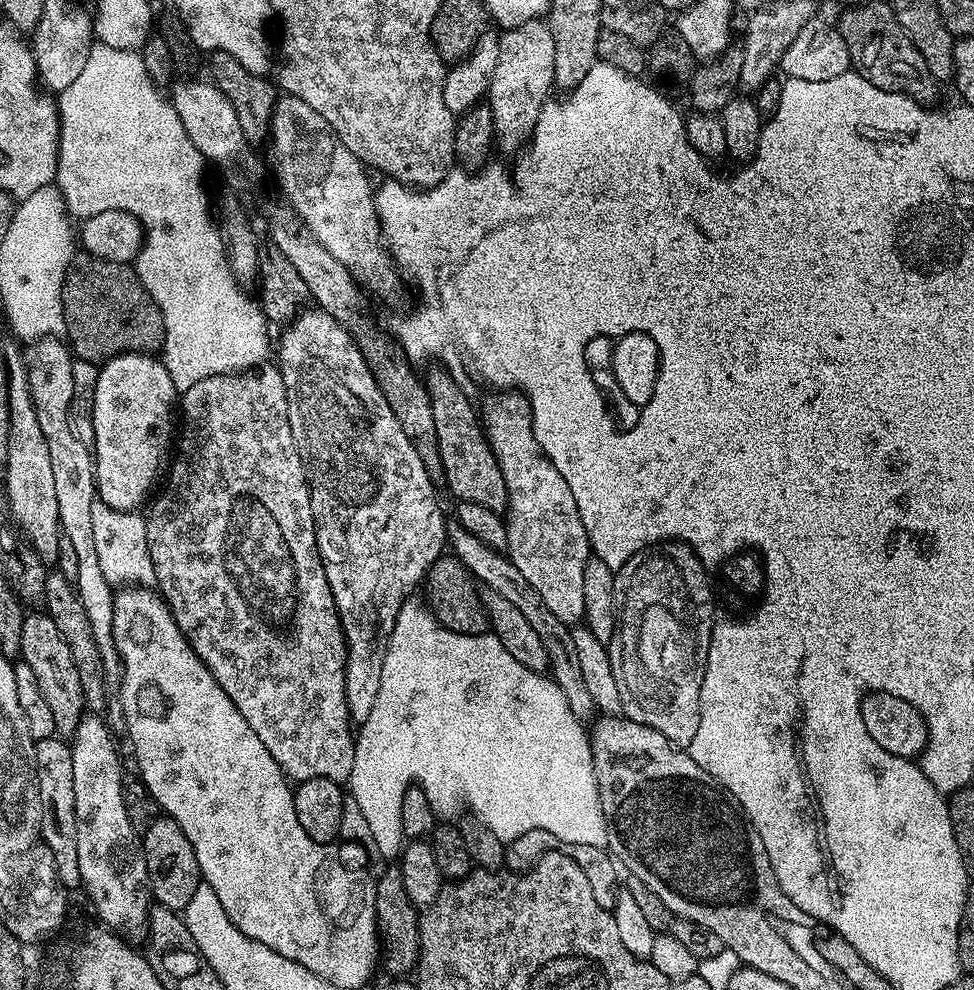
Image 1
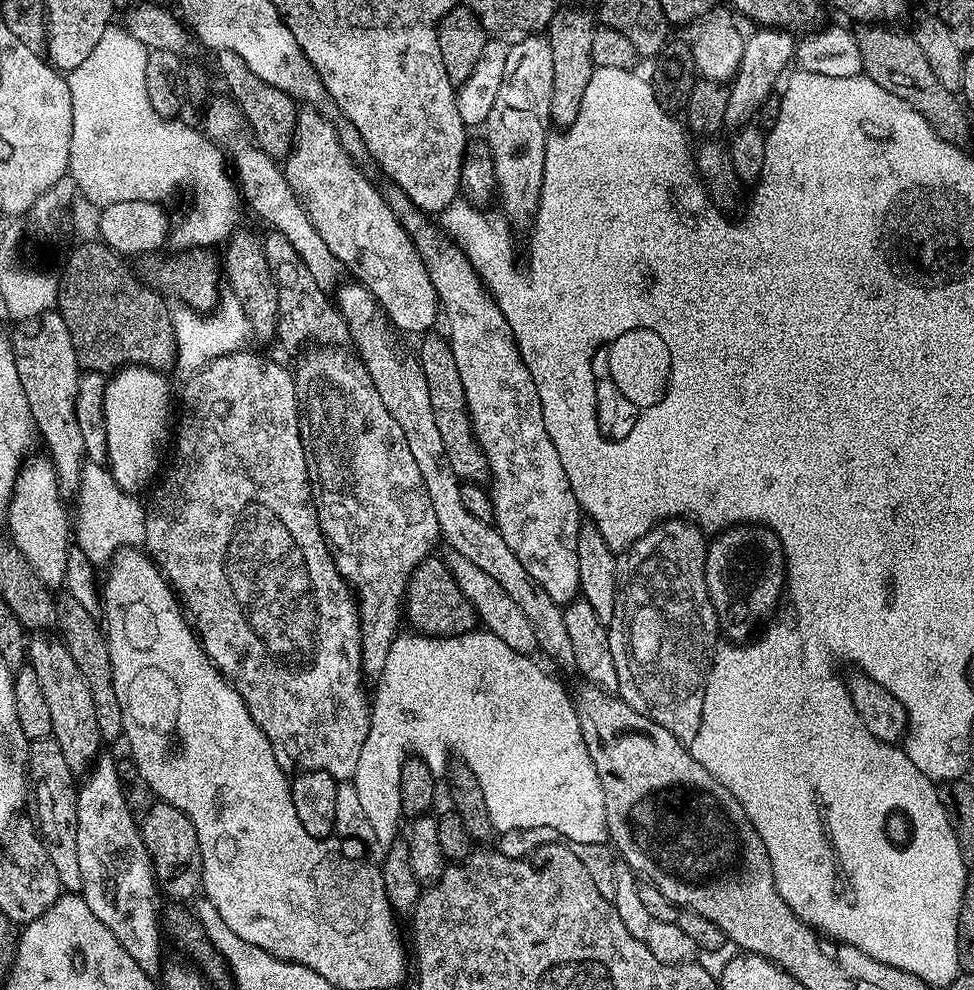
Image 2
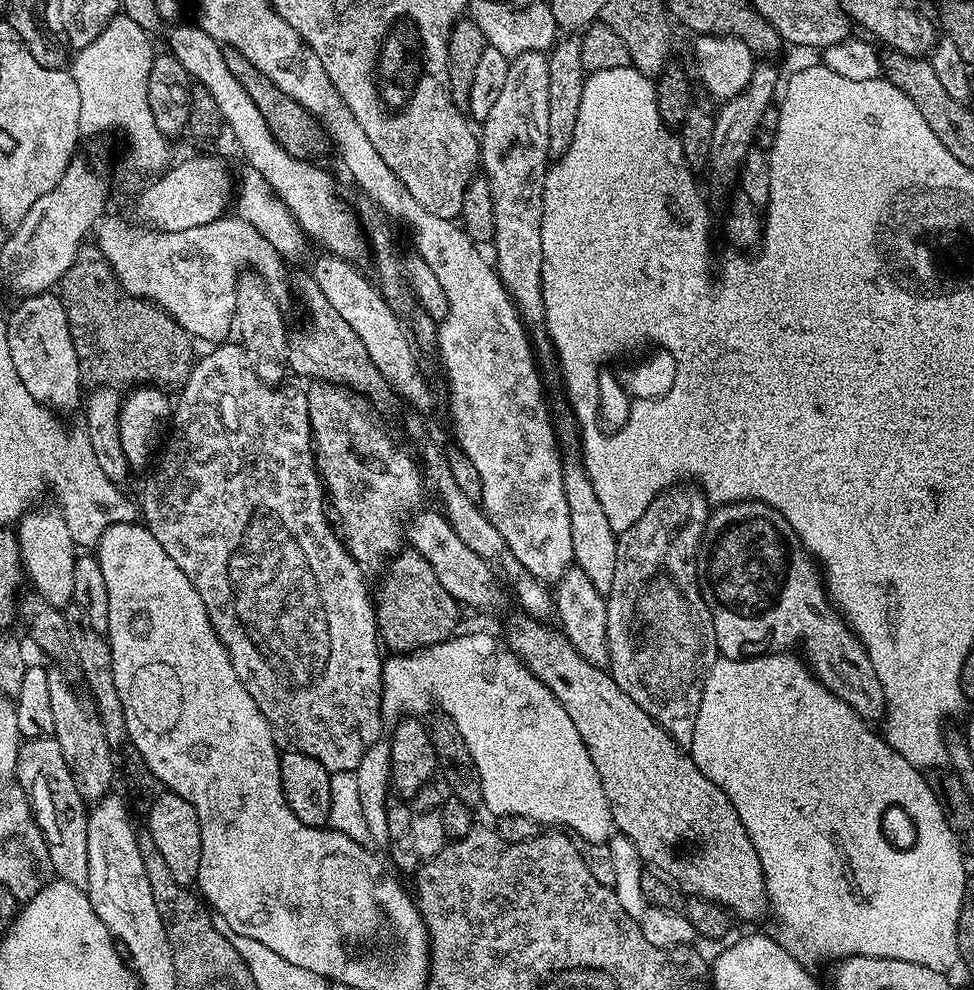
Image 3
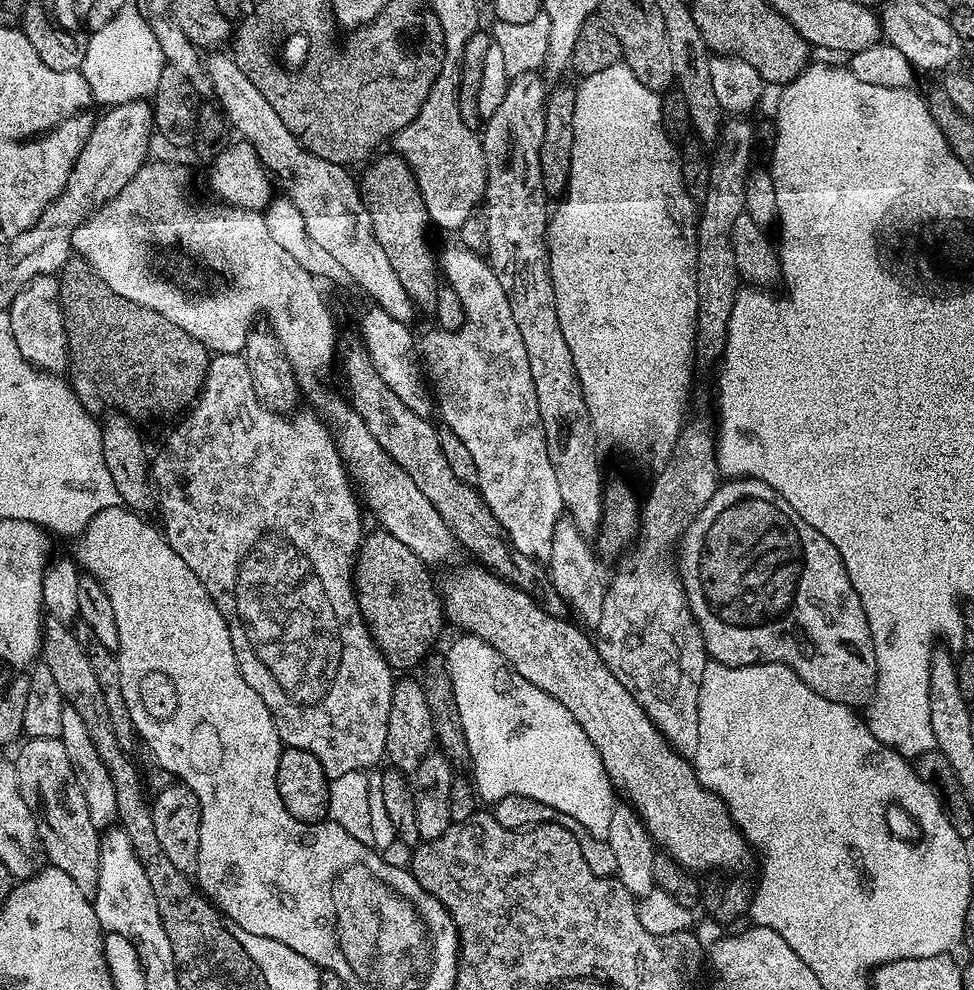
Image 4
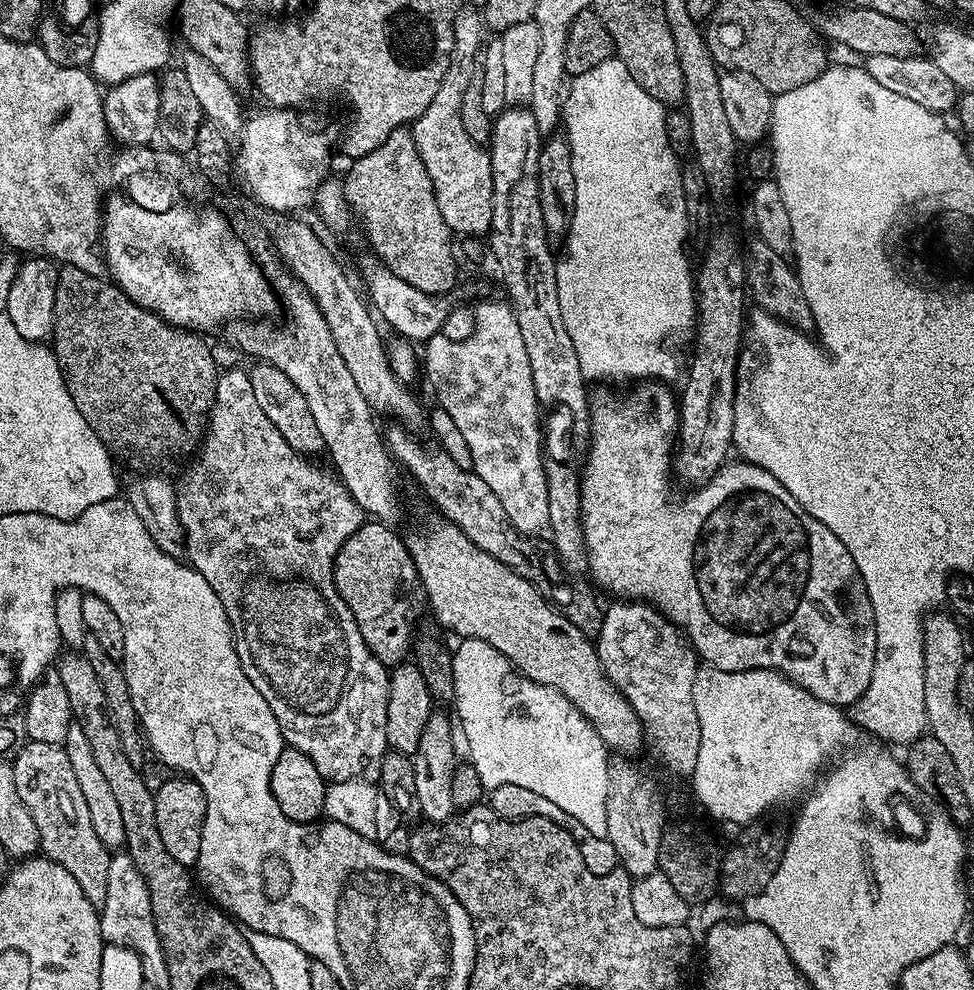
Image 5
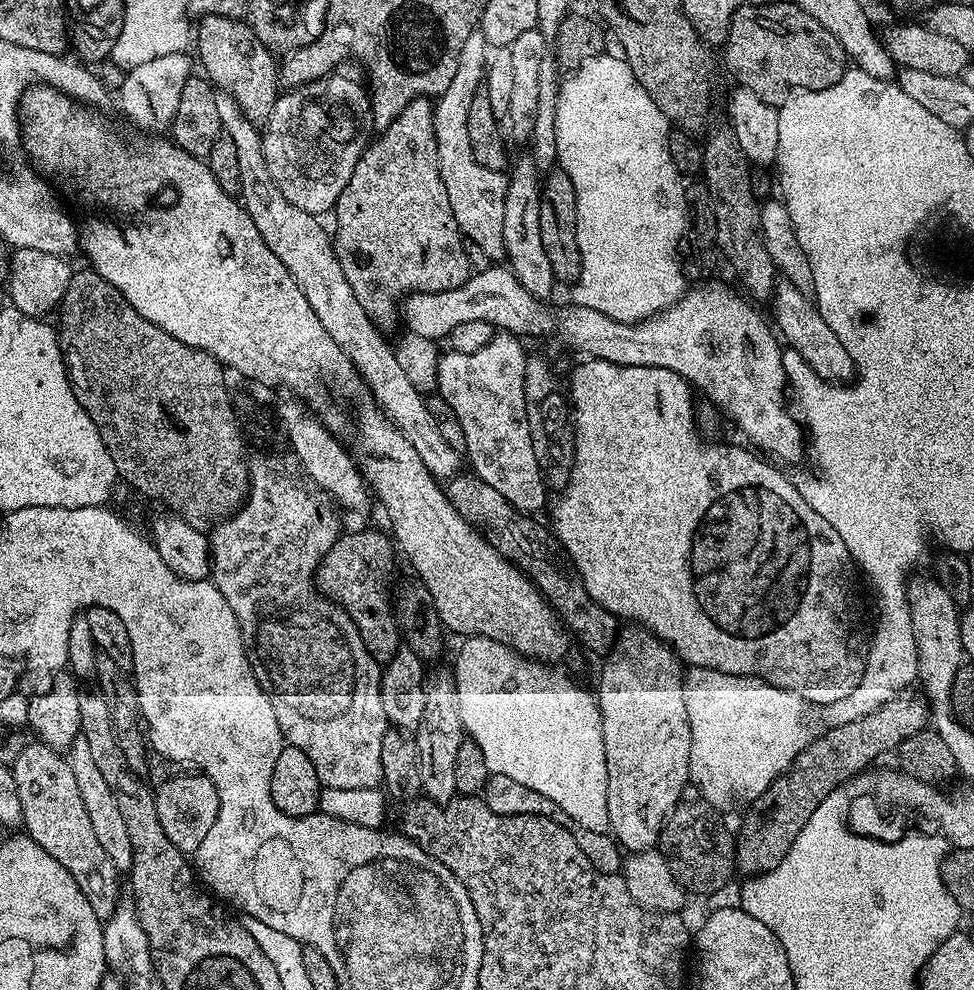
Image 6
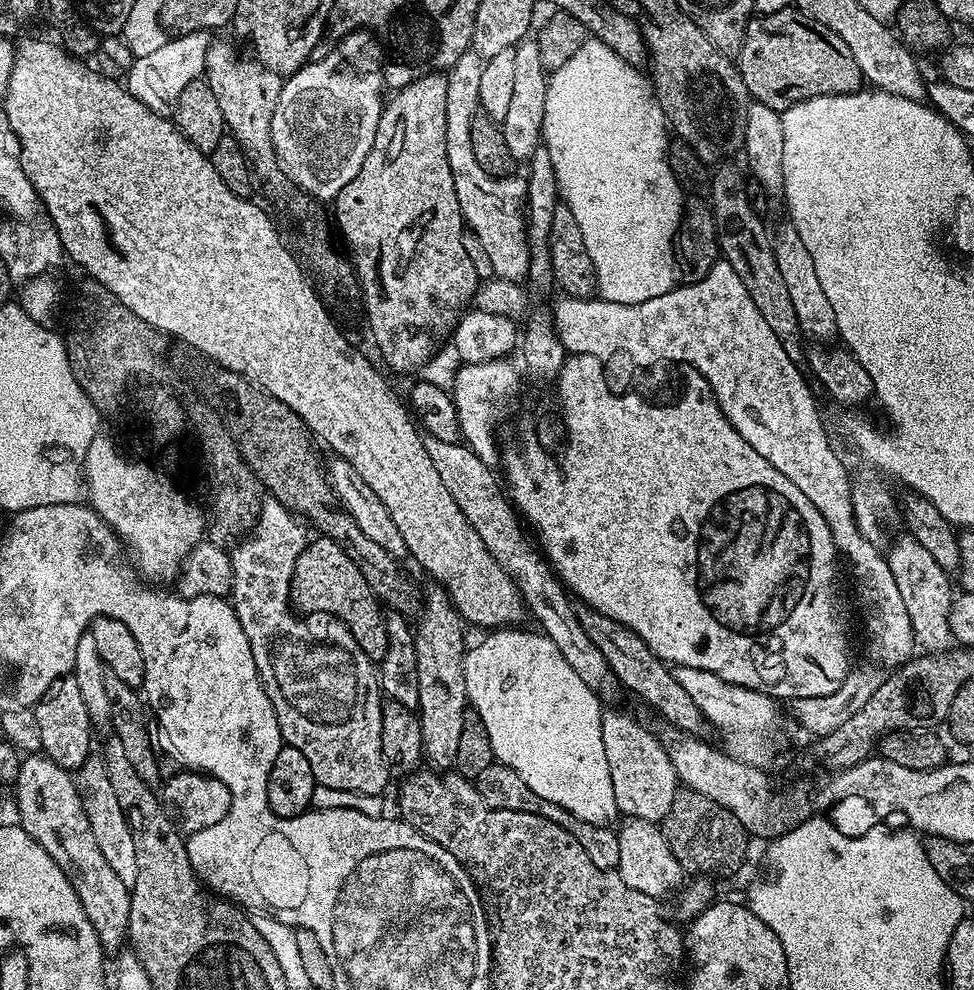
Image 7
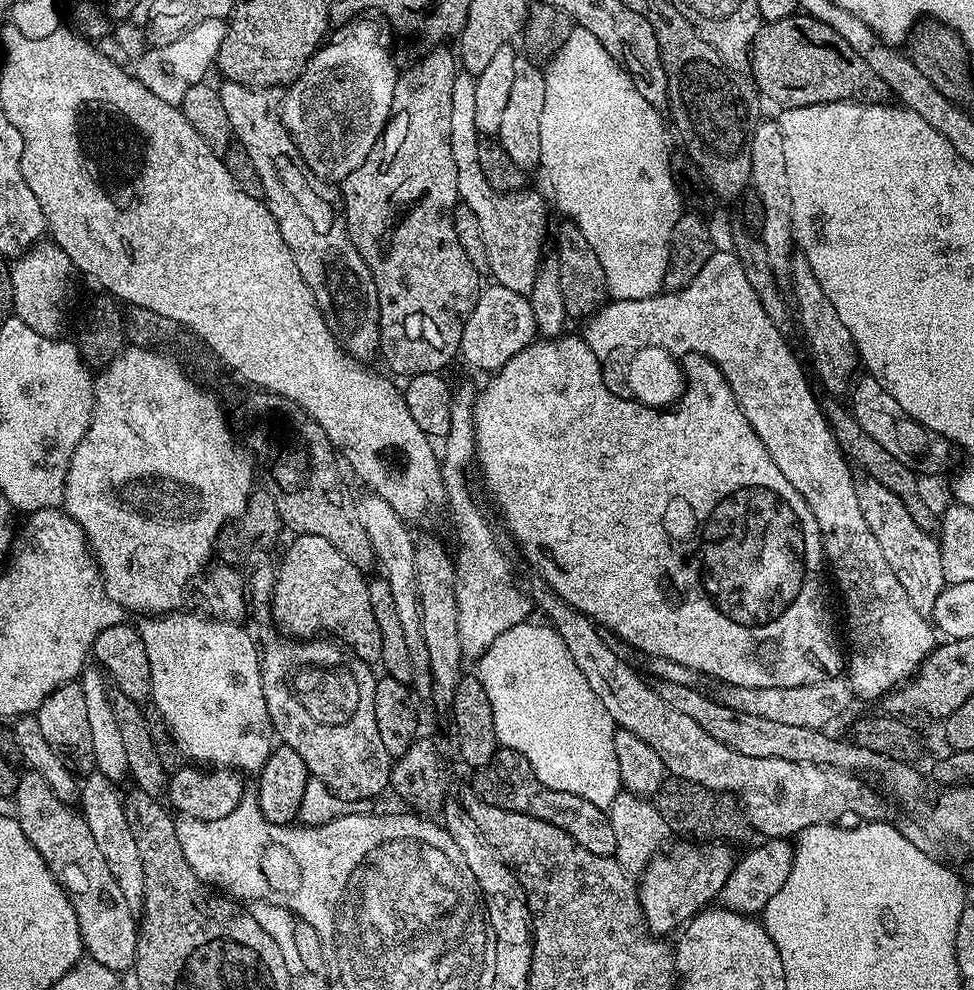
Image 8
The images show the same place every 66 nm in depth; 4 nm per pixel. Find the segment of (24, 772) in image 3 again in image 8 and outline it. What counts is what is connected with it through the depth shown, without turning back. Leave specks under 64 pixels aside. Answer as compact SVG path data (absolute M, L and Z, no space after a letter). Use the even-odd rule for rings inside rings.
M31 770L25 773L20 776L14 797L14 815L22 826L22 834L26 834L30 846L38 850L52 877L68 895L78 918L84 952L110 971L124 974L136 963L137 917L126 906L122 890L118 890L118 882L114 874L110 874L110 866L106 866L106 858L98 851L83 815L72 804L62 802L62 798L50 790L46 778Z

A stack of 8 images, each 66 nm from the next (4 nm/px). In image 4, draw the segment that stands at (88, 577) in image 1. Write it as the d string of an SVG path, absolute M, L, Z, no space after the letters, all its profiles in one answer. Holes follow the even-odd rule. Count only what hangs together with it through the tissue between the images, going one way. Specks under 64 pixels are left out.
M55 275L34 278L17 294L6 311L14 342L18 342L18 350L22 350L22 358L42 372L63 373L68 367L68 339L60 305L59 279Z

